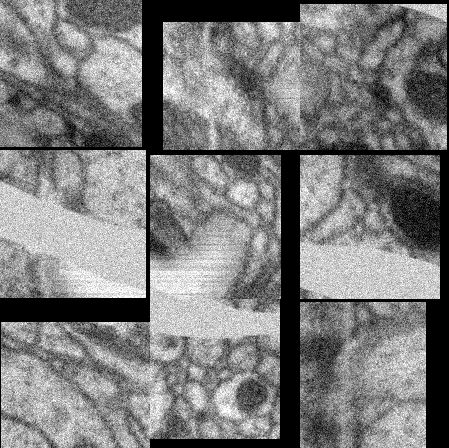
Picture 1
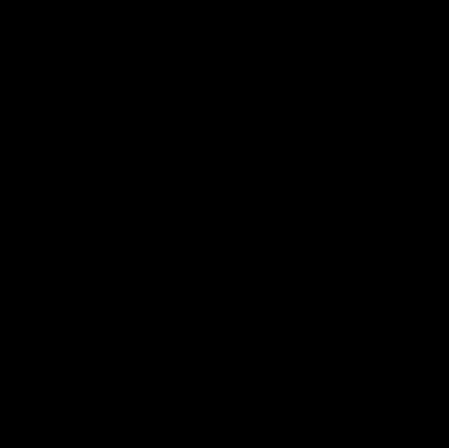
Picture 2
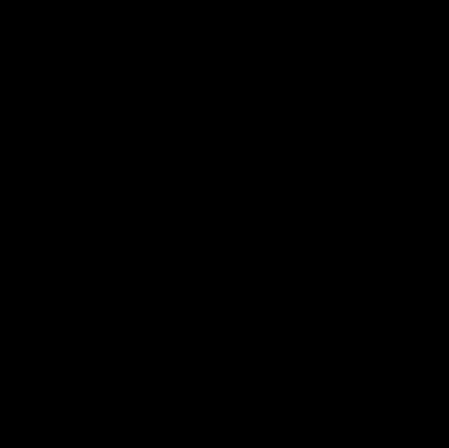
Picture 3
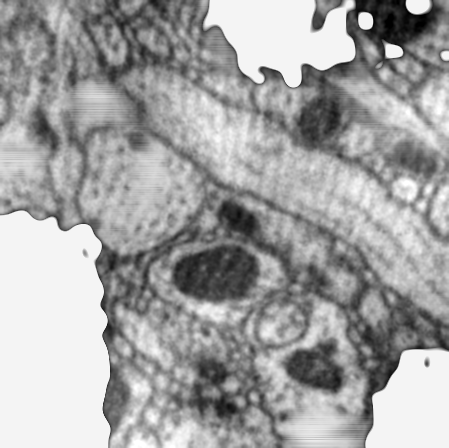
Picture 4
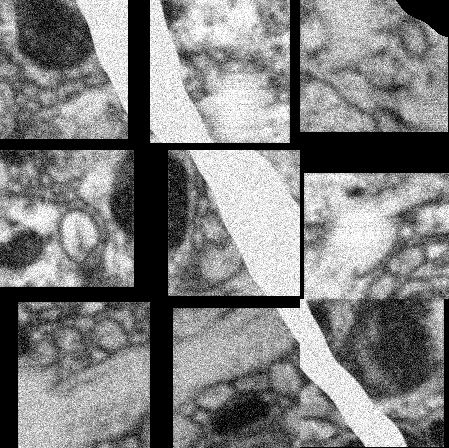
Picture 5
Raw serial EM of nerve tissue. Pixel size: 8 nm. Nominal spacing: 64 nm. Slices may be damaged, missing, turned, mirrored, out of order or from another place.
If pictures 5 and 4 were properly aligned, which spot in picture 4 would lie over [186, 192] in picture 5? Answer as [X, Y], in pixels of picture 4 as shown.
[193, 252]

